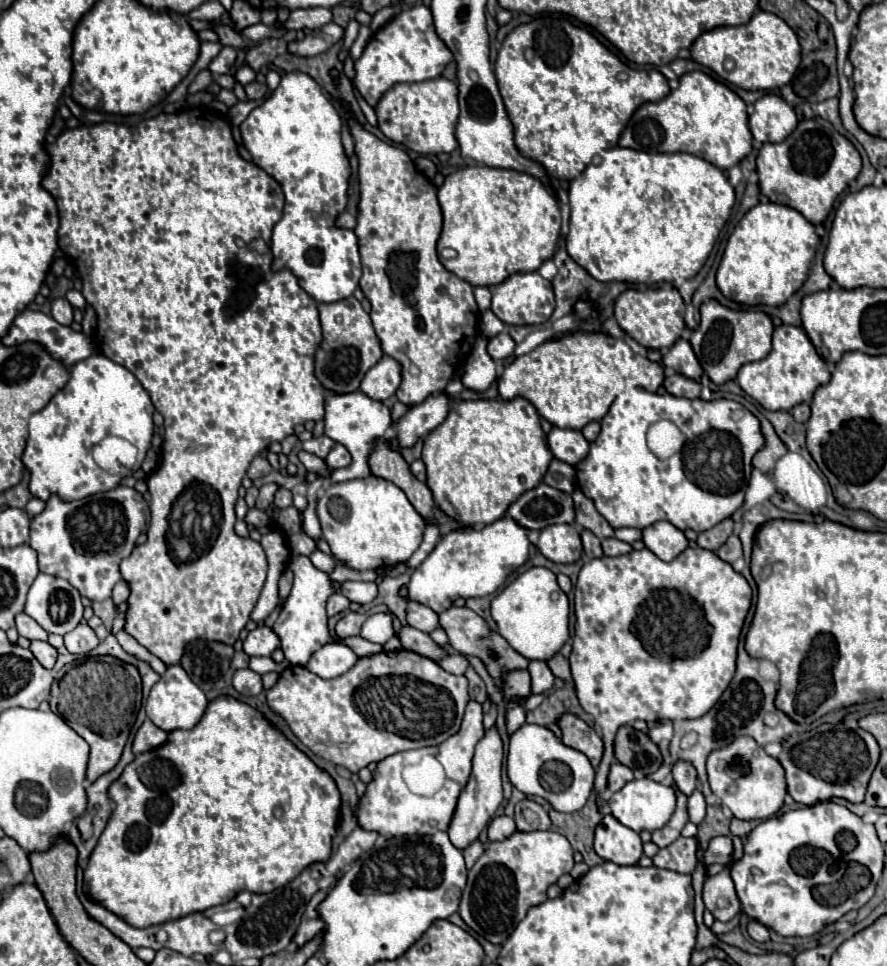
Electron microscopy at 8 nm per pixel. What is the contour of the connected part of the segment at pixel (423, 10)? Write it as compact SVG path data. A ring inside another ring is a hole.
M417 5L395 15L383 29L379 29L371 37L363 55L355 61L353 87L371 107L377 107L383 93L387 93L393 85L437 79L451 61L453 53L435 33L431 9L427 5Z

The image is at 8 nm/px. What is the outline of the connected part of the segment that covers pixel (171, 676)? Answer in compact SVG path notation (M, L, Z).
M173 665L161 675L161 679L153 685L147 699L147 717L163 731L175 729L191 729L207 709L205 693L189 679L189 675L181 669L181 665Z

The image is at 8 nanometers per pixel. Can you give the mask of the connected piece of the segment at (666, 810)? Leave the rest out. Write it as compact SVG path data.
M633 779L629 781L623 789L619 789L617 793L613 793L613 797L609 799L609 809L611 809L611 815L623 823L625 827L633 829L633 831L643 831L643 829L649 829L649 831L655 831L659 827L663 827L673 811L675 811L675 791L673 787L667 787L663 783L655 783L651 779Z

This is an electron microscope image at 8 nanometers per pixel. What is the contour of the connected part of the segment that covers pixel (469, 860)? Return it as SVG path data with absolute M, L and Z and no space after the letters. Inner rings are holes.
M475 839L469 847L465 847L465 849L463 849L463 857L465 857L467 867L473 867L473 863L477 861L477 857L479 857L483 851L485 851L485 847L483 847L483 843L481 843L479 839Z

